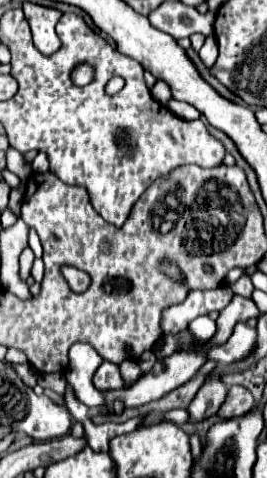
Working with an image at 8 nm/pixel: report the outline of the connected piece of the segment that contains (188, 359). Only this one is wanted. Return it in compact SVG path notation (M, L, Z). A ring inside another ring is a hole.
M202 345L202 349L198 351L174 353L166 359L158 359L152 371L142 375L130 389L106 391L104 397L108 403L122 399L126 407L140 407L144 403L158 401L176 387L188 383L200 371L200 367L208 361L206 351L208 349Z

